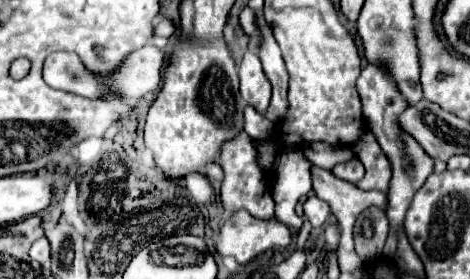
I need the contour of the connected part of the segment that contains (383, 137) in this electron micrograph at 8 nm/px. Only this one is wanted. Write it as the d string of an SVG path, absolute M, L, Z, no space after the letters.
M367 64L361 70L361 76L357 80L357 92L359 92L361 102L363 102L363 114L365 114L365 120L369 124L369 130L375 134L381 150L385 152L385 156L389 158L391 168L393 168L393 178L389 182L389 192L387 192L387 218L389 218L391 232L389 232L389 238L387 238L385 248L383 248L383 256L393 258L397 252L399 230L403 228L405 212L407 212L415 192L425 184L425 180L433 172L433 160L427 156L427 152L423 152L419 142L399 126L399 116L409 106L409 102L399 92L397 84L393 82L393 78L387 74L387 70L383 66Z

